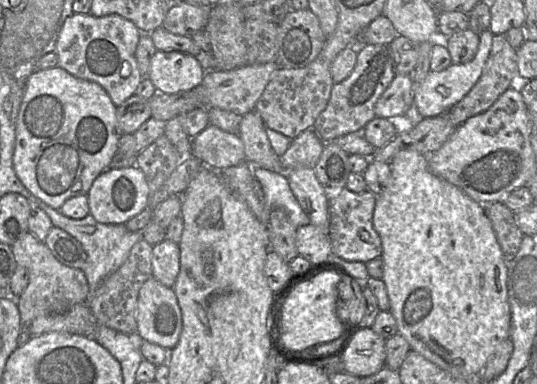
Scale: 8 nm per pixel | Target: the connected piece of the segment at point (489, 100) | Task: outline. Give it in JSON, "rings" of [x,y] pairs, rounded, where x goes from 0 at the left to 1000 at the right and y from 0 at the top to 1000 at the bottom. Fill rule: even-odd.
{"rings":[[[920,91],[916,125],[896,201],[858,263],[821,299],[832,302],[853,331],[870,310],[909,286],[944,232],[963,216],[966,216],[963,128],[948,115],[942,91]]]}

